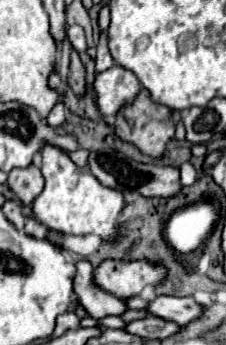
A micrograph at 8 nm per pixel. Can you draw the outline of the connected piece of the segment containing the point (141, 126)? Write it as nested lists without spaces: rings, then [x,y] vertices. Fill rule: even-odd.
[[[140,89],[140,93],[136,95],[136,99],[132,103],[126,103],[118,109],[116,121],[114,121],[114,133],[116,133],[116,137],[136,145],[144,155],[160,159],[160,157],[166,155],[168,143],[174,139],[176,125],[172,121],[172,111],[166,105],[152,103],[152,99],[148,95],[148,89]],[[150,117],[152,117],[152,123],[148,123]]]

